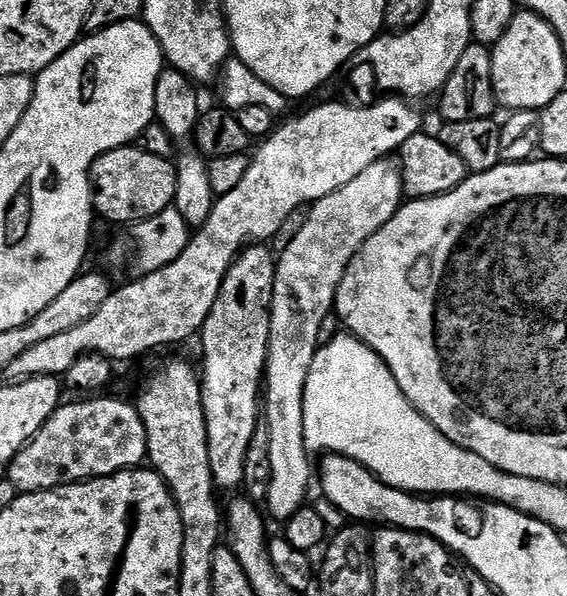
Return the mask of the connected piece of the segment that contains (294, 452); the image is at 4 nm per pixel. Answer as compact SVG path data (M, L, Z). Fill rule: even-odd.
M394 159L372 163L352 183L313 202L304 227L300 227L300 235L277 258L270 304L270 350L264 374L264 419L268 423L272 487L268 487L264 505L268 513L270 508L269 516L279 523L290 521L307 504L312 454L304 439L304 387L312 359L320 348L317 343L320 327L332 313L340 283L360 247L396 215L403 203L401 164Z

